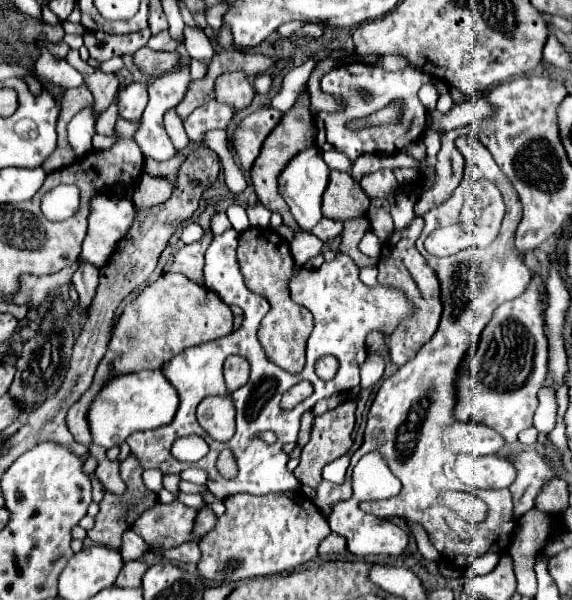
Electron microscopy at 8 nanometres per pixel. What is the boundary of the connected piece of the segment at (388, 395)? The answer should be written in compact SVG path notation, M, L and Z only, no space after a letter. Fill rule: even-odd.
M476 140L476 178L470 176L470 172L466 172L466 160L464 164L464 176L458 187L454 192L460 192L460 196L464 196L466 200L466 194L470 192L470 186L472 182L478 180L490 180L492 184L498 186L498 190L502 192L502 198L504 198L504 204L506 204L506 214L504 214L504 220L502 220L502 228L500 228L500 234L498 238L482 248L482 250L476 250L476 252L458 252L454 256L446 256L446 258L438 258L438 256L432 256L424 250L424 240L428 236L430 230L438 228L442 224L442 206L430 210L426 214L426 226L418 238L418 250L424 252L424 258L428 260L428 264L436 270L438 274L438 280L442 284L442 304L444 304L444 312L442 312L442 320L440 320L440 326L436 330L436 334L432 336L430 342L426 342L420 352L408 360L408 364L404 364L402 368L398 368L390 378L386 378L370 406L370 412L368 412L368 420L366 420L366 430L364 430L364 442L362 446L352 454L352 460L350 460L350 468L348 468L348 474L346 474L346 482L344 484L328 484L326 480L316 488L316 498L314 498L314 504L316 508L322 508L322 514L328 516L328 512L332 512L332 504L340 502L340 500L348 500L352 496L352 468L356 466L356 462L360 460L360 456L368 454L368 452L380 452L384 456L384 460L390 464L390 470L394 472L394 476L400 478L402 482L402 492L398 496L394 496L392 500L380 500L380 502L360 502L360 508L364 512L370 512L374 516L380 516L380 518L388 518L388 516L400 516L400 518L406 518L406 520L414 520L414 522L420 522L426 530L428 530L428 536L430 536L430 542L436 546L436 550L440 552L442 558L446 558L448 562L456 564L456 566L470 566L472 560L466 560L470 556L480 556L484 554L486 550L492 548L492 532L494 532L494 550L498 552L504 552L510 544L510 536L514 532L514 514L512 514L512 494L510 490L500 490L500 492L484 492L484 490L474 490L474 488L466 488L456 472L454 472L454 464L456 464L456 454L452 450L448 450L446 442L444 442L444 428L454 424L456 418L454 418L454 406L456 406L456 376L458 376L458 368L460 368L460 362L464 360L464 356L468 354L468 350L478 342L484 326L490 322L492 318L492 312L502 304L502 302L508 302L516 296L520 296L526 286L530 284L530 270L524 266L524 258L518 254L518 250L514 248L514 232L516 232L516 226L520 222L520 216L522 216L522 204L520 204L520 198L516 196L516 190L514 186L510 184L510 180L502 174L502 170L496 166L494 158L490 156L490 152L486 150L486 146L482 146L478 140ZM442 490L468 490L468 492L474 492L476 496L484 498L484 502L490 506L488 510L488 518L478 524L478 526L470 526L468 522L460 520L454 512L450 512L448 508L444 508L440 504L440 492Z

